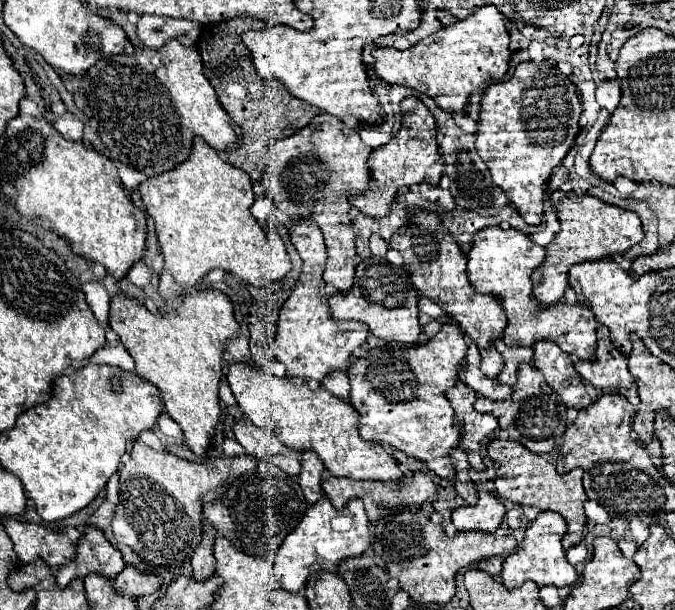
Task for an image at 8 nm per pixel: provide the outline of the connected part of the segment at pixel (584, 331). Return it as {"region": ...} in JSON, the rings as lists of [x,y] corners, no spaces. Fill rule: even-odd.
{"region":[[[483,227],[475,233],[471,249],[467,253],[467,277],[477,293],[491,293],[499,299],[507,313],[507,327],[503,331],[503,341],[507,345],[523,345],[531,347],[541,339],[551,339],[557,343],[565,353],[575,355],[579,359],[591,359],[597,347],[595,331],[597,321],[595,313],[583,303],[555,303],[555,305],[541,305],[533,297],[531,289],[531,273],[539,267],[545,259],[545,249],[535,245],[531,237],[517,229],[501,229],[501,227]]]}

